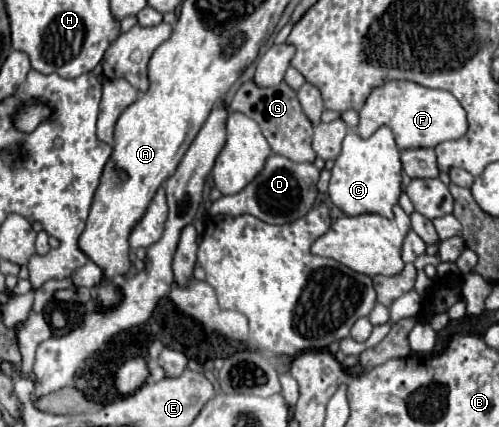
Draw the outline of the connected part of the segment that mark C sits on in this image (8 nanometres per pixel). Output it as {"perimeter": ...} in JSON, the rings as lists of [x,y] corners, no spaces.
{"perimeter":[[[380,127],[372,137],[360,139],[356,133],[348,133],[342,143],[342,153],[332,167],[332,179],[328,195],[332,203],[346,215],[380,213],[394,217],[392,207],[398,203],[402,193],[402,163],[394,135],[388,127]]]}

